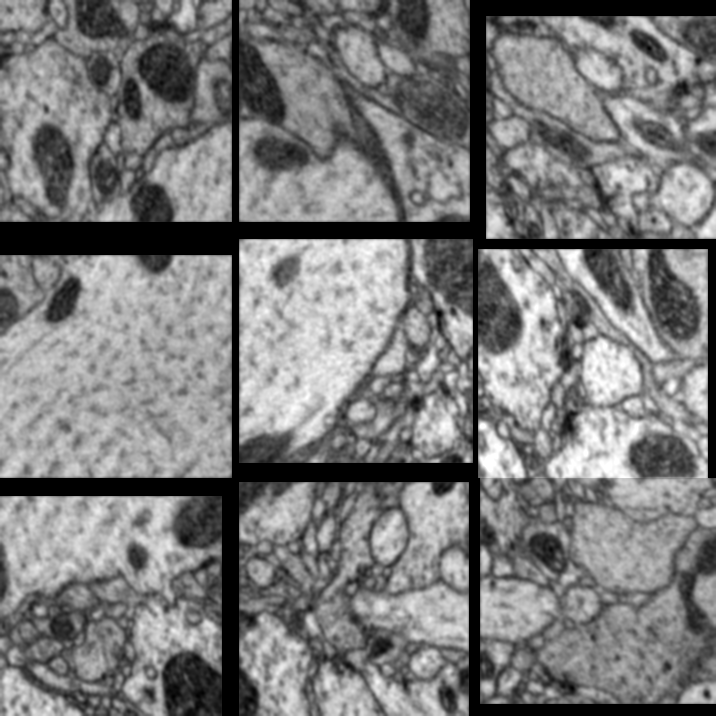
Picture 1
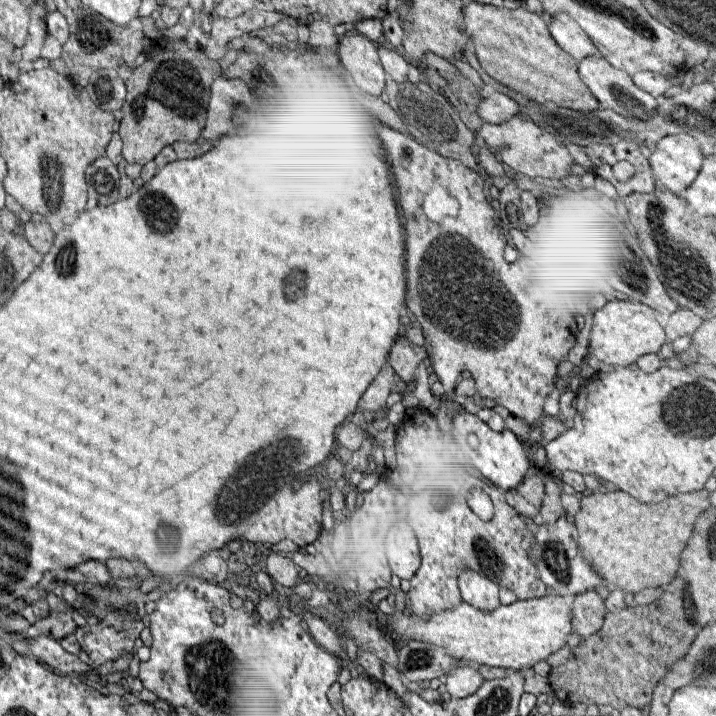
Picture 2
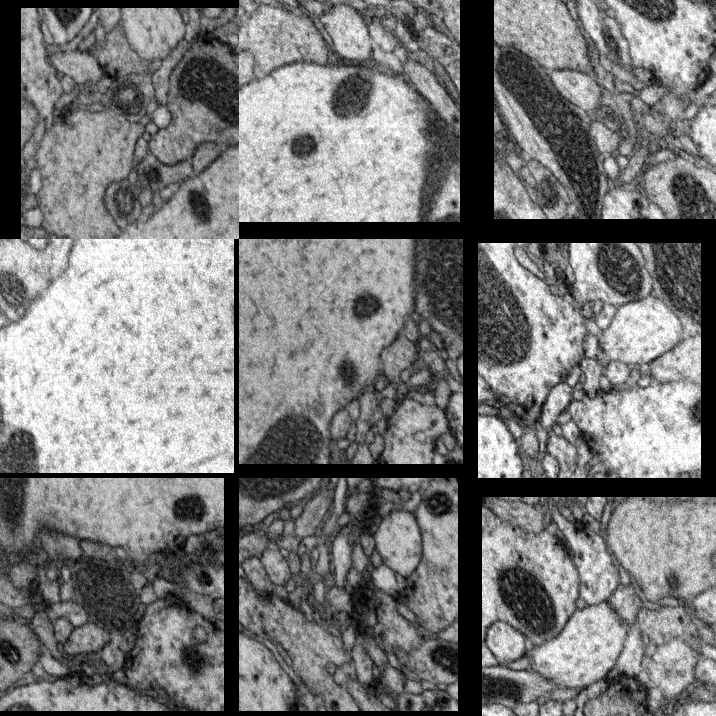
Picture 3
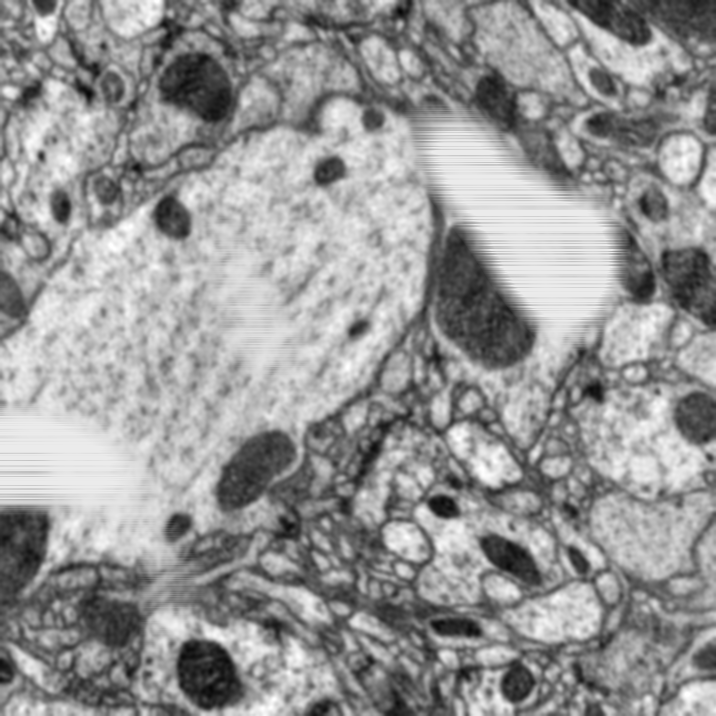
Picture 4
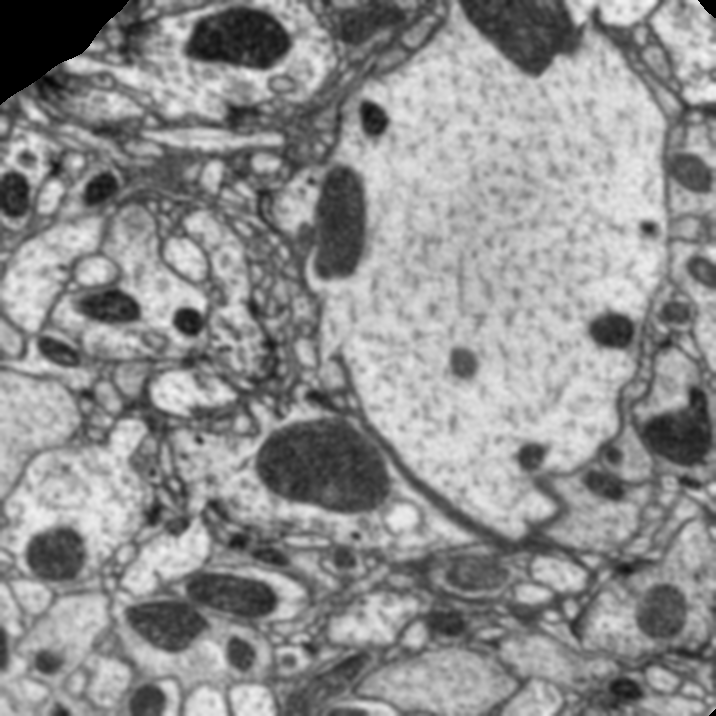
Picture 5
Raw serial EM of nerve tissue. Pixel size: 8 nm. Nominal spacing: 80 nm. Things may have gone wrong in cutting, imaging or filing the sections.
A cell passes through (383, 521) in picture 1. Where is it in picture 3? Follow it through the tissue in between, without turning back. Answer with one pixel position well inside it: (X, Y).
(398, 539)

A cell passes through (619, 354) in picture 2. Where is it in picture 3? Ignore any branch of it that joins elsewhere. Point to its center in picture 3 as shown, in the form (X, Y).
(642, 332)

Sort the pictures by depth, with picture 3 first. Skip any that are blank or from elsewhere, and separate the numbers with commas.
3, 4, 5, 2, 1

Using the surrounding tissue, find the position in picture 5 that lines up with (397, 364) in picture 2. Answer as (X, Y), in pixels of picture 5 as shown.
(335, 366)

